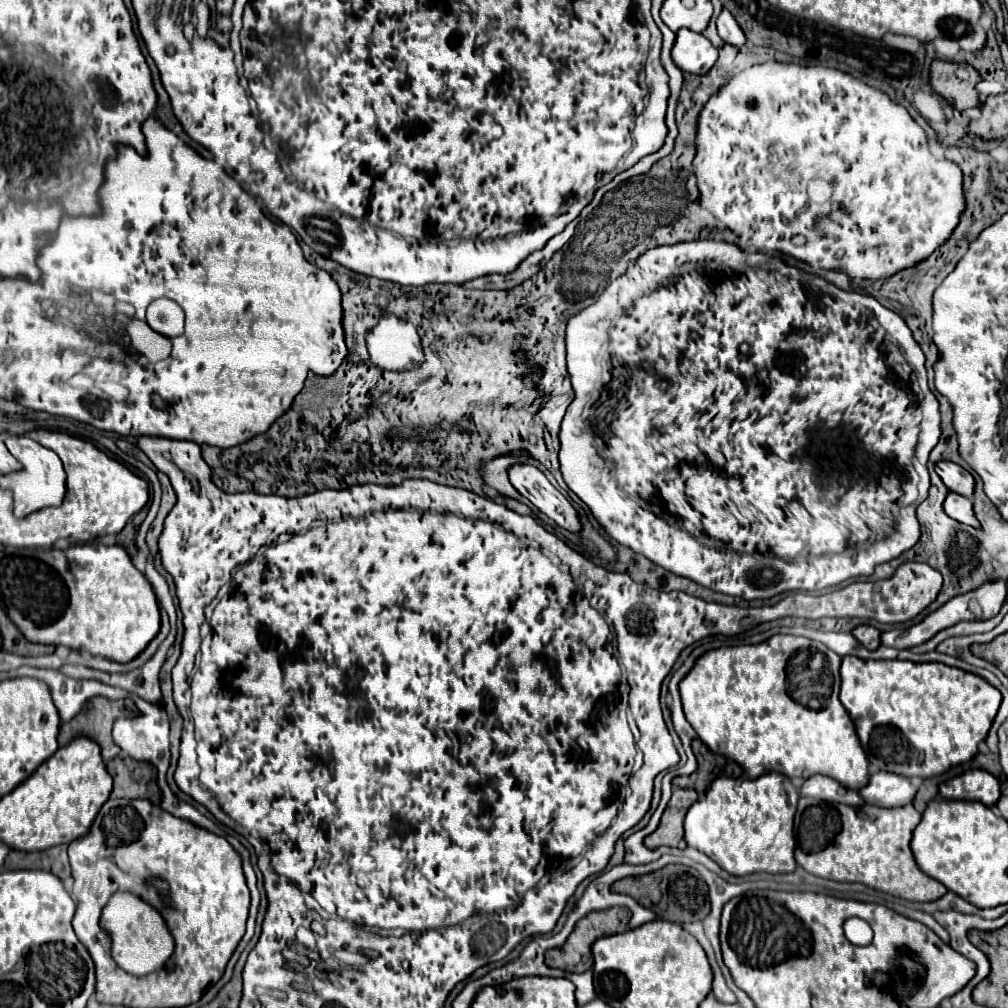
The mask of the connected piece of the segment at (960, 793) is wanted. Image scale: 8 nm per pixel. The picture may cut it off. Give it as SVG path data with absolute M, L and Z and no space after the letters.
M983 769L965 771L963 775L941 783L939 793L945 799L981 801L983 805L989 805L989 807L993 807L1001 797L999 781L995 781L995 777Z

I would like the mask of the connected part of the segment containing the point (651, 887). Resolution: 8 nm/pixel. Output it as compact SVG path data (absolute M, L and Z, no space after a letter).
M667 865L659 871L641 875L641 877L625 877L611 885L615 893L631 895L639 905L653 909L657 917L669 919L673 923L687 923L687 921L701 921L711 911L709 905L709 889L697 869L685 865Z

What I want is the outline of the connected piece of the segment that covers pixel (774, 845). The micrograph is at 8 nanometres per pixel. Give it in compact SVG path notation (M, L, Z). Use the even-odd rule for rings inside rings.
M765 773L757 779L717 777L705 795L689 807L685 841L737 877L759 871L791 873L795 869L793 817L797 799L797 789L781 773Z

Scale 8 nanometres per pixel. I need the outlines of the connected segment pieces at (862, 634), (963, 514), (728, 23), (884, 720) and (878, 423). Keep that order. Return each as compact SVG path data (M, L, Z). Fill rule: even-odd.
M859 625L859 627L855 627L851 633L853 633L853 637L855 637L857 641L861 641L867 649L877 649L877 647L879 647L879 635L881 635L879 629L875 629L875 627L871 627L871 625Z
M949 493L945 503L943 503L943 509L949 517L953 517L959 523L965 523L965 525L971 525L971 527L979 525L977 517L973 513L973 503L967 497L961 497L959 493Z
M723 9L721 15L717 17L717 33L727 45L733 45L733 47L745 45L745 35L743 35L741 27L737 25L737 21L733 19L733 15L727 9Z
M845 657L841 663L839 701L853 719L859 741L873 767L903 777L927 779L975 757L977 745L987 737L997 715L1001 693L983 677L943 663L861 661L857 657Z
M701 239L655 247L639 255L623 275L609 283L593 305L569 319L565 343L575 399L567 407L559 431L561 475L611 539L655 565L717 593L751 601L787 591L821 591L851 577L871 575L875 565L899 557L919 541L917 497L922 502L930 487L927 455L941 437L939 402L927 388L925 354L913 339L911 329L903 317L885 309L873 297L843 291L819 275L803 273L763 253L747 253L735 243ZM779 269L787 271L781 275ZM913 381L921 385L914 395Z

